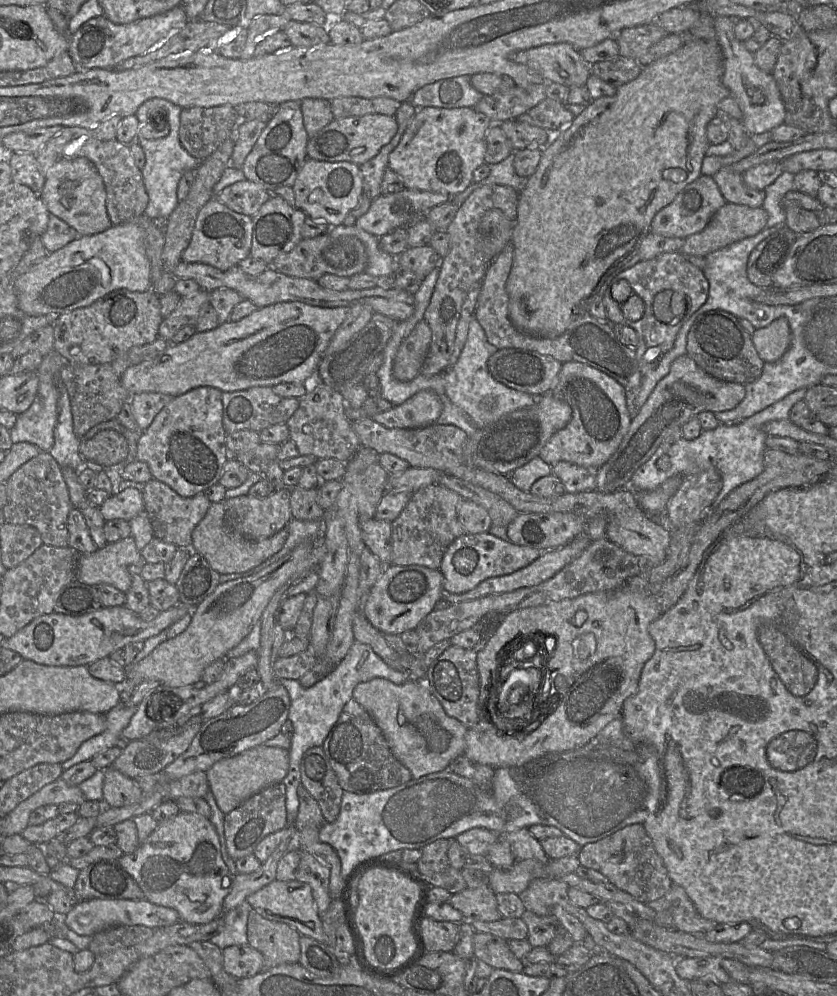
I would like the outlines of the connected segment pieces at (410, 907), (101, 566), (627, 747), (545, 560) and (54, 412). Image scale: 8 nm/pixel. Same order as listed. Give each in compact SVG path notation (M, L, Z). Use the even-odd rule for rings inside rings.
M389 868L369 870L352 889L351 904L368 961L381 968L401 966L412 960L419 950L415 935L418 907L426 893L423 884Z
M130 535L115 543L107 543L104 547L99 548L93 553L80 554L76 579L91 586L101 583L109 584L126 593L131 587L133 575L140 572L144 563L135 541Z
M617 717L609 722L589 743L580 748L562 753L550 753L521 766L495 769L490 790L483 790L473 781L455 774L450 769L445 769L440 772L425 775L418 779L413 778L405 784L386 790L363 794L344 791L339 815L331 823L324 822L319 829L318 837L321 842L327 843L335 849L341 861L341 873L343 877L348 876L361 861L371 856L384 855L395 850L422 849L424 846L438 839L455 839L461 833L472 828L484 828L499 834L505 834L518 829L529 828L536 824L554 826L561 830L564 836L583 847L588 843L597 842L628 825L643 824L649 815L660 808L665 799L665 791L664 767L658 751L652 745L636 744L631 741L623 731L621 718Z
M585 534L576 537L574 540L564 545L563 547L551 549L543 552L539 558L533 561L528 566L521 568L513 573L488 578L479 583L475 588L464 593L455 594L447 592L443 589L441 600L452 604L473 600L488 595L498 595L505 592L511 592L520 588L531 587L538 585L557 574L567 564L572 562L593 542L593 540Z
M53 351L45 356L35 371L38 380L38 391L30 405L23 413L17 415L15 425L9 430L13 443L27 442L34 444L41 451L48 452L54 444L54 429L58 419L58 398L60 390L58 388L58 372L69 361Z

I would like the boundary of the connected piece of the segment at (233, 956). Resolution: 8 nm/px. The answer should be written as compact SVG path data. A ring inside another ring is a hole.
M233 945L222 950L224 970L237 980L250 978L264 970L263 955L247 945Z

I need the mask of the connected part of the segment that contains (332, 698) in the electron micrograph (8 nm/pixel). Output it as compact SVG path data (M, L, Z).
M355 640L333 672L314 685L305 688L299 680L277 680L288 691L291 702L288 720L292 722L294 728L294 732L290 737L289 768L287 775L281 782L286 790L288 824L294 825L299 808L297 789L301 780L300 762L303 754L309 748L322 747L329 731L343 712L344 705L353 698L355 686L373 678L384 678L398 685L408 680L406 674L391 668L369 645Z

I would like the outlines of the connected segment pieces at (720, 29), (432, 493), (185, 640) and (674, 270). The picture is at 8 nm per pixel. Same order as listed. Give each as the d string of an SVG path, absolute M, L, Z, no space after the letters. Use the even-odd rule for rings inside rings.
M709 15L709 17L713 21L713 28L714 28L714 30L716 32L716 40L717 40L720 48L721 48L721 51L722 51L722 81L723 81L723 84L725 85L725 87L729 90L730 95L737 101L737 103L738 103L738 105L739 105L739 107L740 107L740 109L742 111L743 117L742 117L741 122L743 124L743 127L744 127L746 133L748 135L751 135L751 134L761 134L761 133L764 133L764 132L767 132L767 131L770 131L771 132L773 129L775 129L780 124L782 124L784 122L784 120L785 120L785 106L784 106L784 102L782 100L780 91L778 89L777 83L776 83L773 75L771 73L766 73L763 70L761 70L755 64L754 54L751 53L751 52L749 52L743 46L742 41L739 41L738 39L735 38L734 31L733 31L734 22L735 22L735 19L740 19L740 18L727 17L727 16L712 17L711 15Z
M438 484L427 485L415 491L400 515L391 522L391 563L439 570L448 547L456 538L465 534L457 516L457 506L462 499L458 493Z
M321 533L311 540L299 544L277 562L256 574L220 583L213 593L192 609L192 620L184 632L160 643L141 661L133 662L130 666L125 667L126 681L139 684L143 680L156 680L169 687L193 686L201 680L204 670L211 663L225 658L228 651L237 646L251 632L254 625L260 622L262 613L276 590L289 581L295 573L305 570L305 574L307 574L311 569L317 569L325 554L325 537Z
M681 252L662 253L653 259L639 261L621 271L608 283L604 283L602 289L604 290L602 302L608 320L613 324L631 327L637 333L638 344L635 354L641 372L639 393L642 393L644 374L641 366L646 362L654 361L659 354L672 348L684 322L706 302L709 293L708 280L704 271L693 265ZM614 280L627 282L633 294L642 299L644 312L640 319L633 321L623 316L621 303L615 301L610 293L610 286Z

